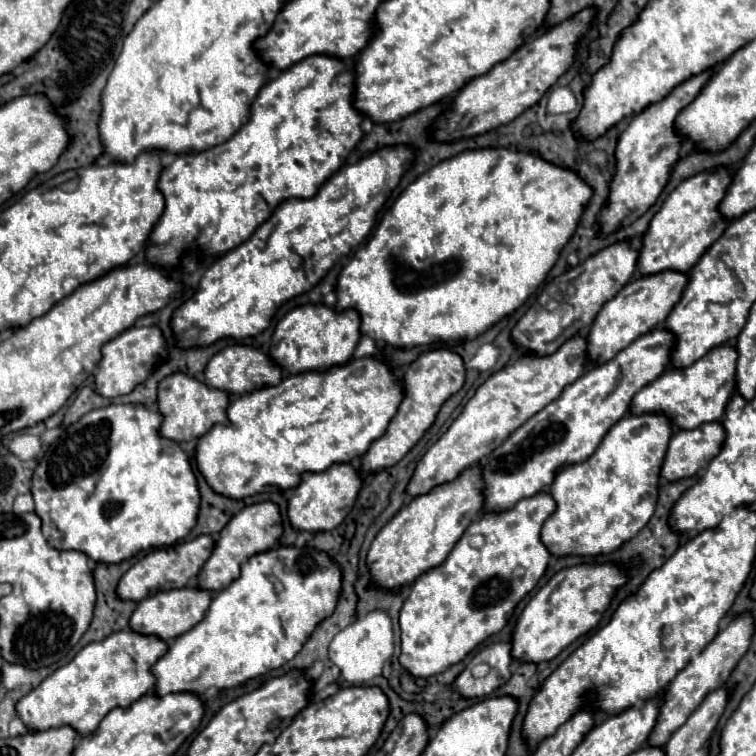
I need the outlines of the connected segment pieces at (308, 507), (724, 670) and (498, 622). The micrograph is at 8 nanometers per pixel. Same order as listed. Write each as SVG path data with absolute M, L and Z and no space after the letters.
M347 463L333 465L327 471L321 471L319 475L303 475L295 493L287 501L287 519L291 527L297 531L307 531L307 533L331 531L347 517L359 489L361 489L361 477Z
M743 613L735 619L731 619L729 625L723 631L719 631L715 635L715 639L699 655L695 655L683 671L679 671L679 675L669 683L669 687L663 693L663 711L659 711L659 721L653 727L649 739L647 739L647 745L663 747L667 743L667 739L673 735L673 731L679 729L687 721L687 717L699 707L699 703L711 691L725 685L725 681L729 679L729 675L735 669L735 665L739 663L739 659L747 653L747 649L751 645L751 635L753 635L753 619L749 613Z
M537 493L513 509L485 513L467 527L439 567L411 585L399 615L401 667L413 677L439 675L507 625L517 603L533 591L547 569L549 551L541 543L541 527L555 507L549 493Z

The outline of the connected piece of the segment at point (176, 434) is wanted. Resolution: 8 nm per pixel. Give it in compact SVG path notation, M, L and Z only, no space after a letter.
M173 373L165 377L159 383L157 391L159 391L157 405L159 405L159 413L163 415L159 435L177 443L199 439L201 435L205 435L215 423L219 423L219 419L223 419L223 411L227 411L227 403L229 403L229 397L225 391L207 387L205 383L183 373Z

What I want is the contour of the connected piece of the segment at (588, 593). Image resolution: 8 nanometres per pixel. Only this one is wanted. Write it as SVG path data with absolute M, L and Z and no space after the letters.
M583 563L559 571L529 599L519 615L511 635L511 657L523 663L541 663L557 657L569 643L597 627L615 589L625 581L625 569L613 563Z

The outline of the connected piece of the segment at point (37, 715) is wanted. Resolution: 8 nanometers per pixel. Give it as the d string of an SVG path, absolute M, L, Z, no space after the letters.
M131 629L117 631L99 643L85 645L73 661L59 667L53 675L41 681L31 693L15 705L17 717L31 731L45 731L51 727L73 727L79 735L89 735L101 719L115 707L129 707L139 697L155 689L151 667L167 651L167 643L159 637L145 637Z

